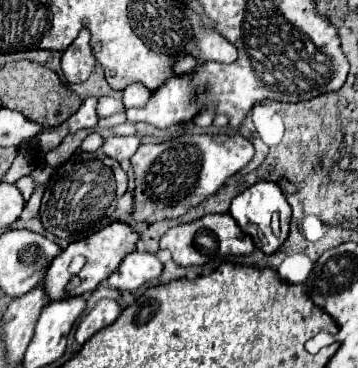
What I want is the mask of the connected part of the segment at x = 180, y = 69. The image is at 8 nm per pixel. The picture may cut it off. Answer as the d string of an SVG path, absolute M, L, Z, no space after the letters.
M185 54L185 56L179 56L179 58L175 59L175 64L173 66L173 71L176 74L187 74L192 72L197 65L197 61L195 58L189 54Z

